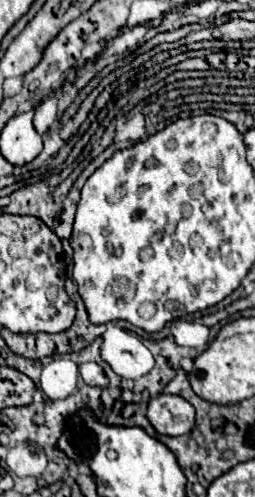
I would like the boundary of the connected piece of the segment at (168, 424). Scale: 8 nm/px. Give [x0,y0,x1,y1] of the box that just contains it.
[147,394,195,436]

